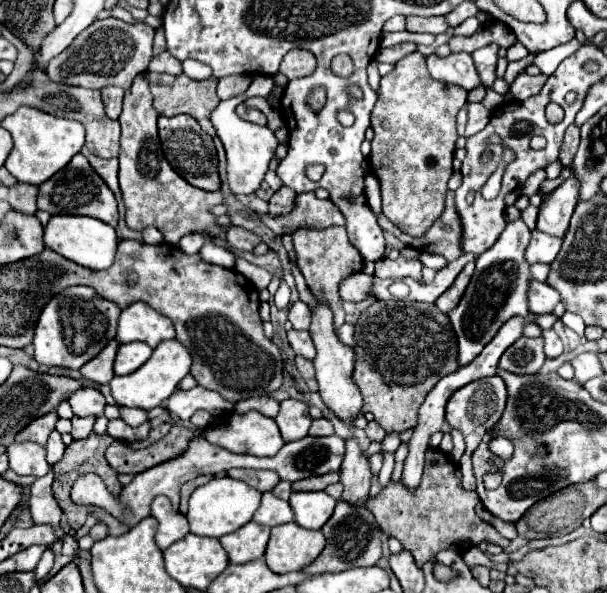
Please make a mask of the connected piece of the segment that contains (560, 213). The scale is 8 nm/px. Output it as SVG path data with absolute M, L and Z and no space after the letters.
M569 176L559 188L547 194L539 206L537 230L563 238L569 226L569 218L577 206L579 198L579 180Z

